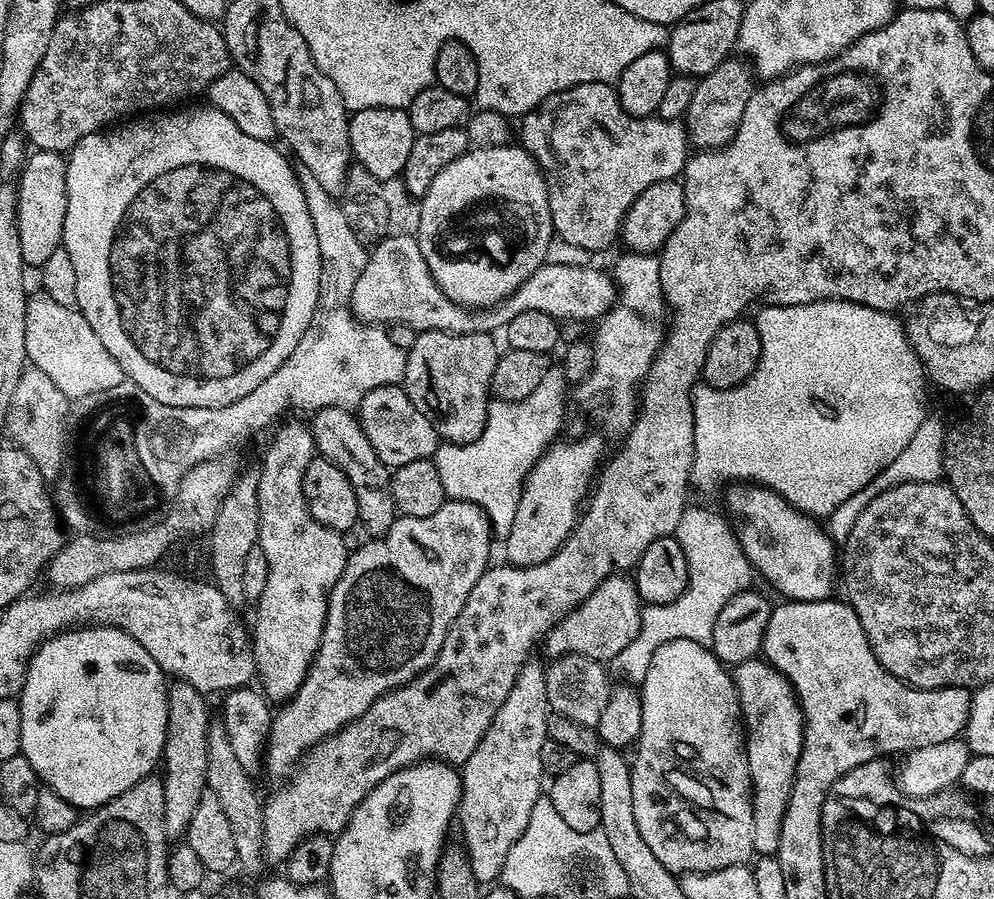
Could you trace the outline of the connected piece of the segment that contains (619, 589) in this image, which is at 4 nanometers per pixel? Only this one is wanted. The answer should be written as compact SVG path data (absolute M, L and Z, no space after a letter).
M624 574L607 576L594 590L594 594L590 594L590 598L586 598L586 602L582 602L569 616L564 617L548 633L546 639L543 641L542 649L544 648L544 652L548 655L548 658L571 654L574 656L589 656L591 660L601 662L615 661L616 656L622 654L622 650L626 650L626 646L630 646L630 642L634 642L634 638L640 629L641 611L642 601L636 589L635 579L629 578Z

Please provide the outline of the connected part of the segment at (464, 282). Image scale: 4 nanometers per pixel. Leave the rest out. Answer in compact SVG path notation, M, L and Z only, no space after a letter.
M522 146L473 147L466 154L462 154L462 158L454 158L454 162L450 162L450 166L446 166L446 170L438 173L438 178L434 178L434 182L430 182L430 190L426 190L426 194L419 204L420 221L416 224L414 235L422 250L422 258L426 258L426 266L430 270L434 282L438 282L442 294L446 294L446 298L450 298L455 304L461 304L463 308L488 308L492 304L502 302L510 294L514 294L514 290L518 290L518 286L522 286L522 282L526 282L526 278L530 278L530 274L534 274L534 270L538 270L546 263L547 248L554 237L548 187L535 158Z

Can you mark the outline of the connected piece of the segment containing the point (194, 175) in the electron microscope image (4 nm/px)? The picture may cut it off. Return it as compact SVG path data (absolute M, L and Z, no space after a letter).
M184 106L179 110L156 110L151 114L129 119L127 122L117 123L107 130L86 134L86 138L82 138L73 146L72 151L66 156L68 165L66 170L66 222L64 223L62 247L66 249L71 260L74 261L76 285L78 286L76 308L84 315L86 322L90 322L90 330L94 330L94 334L98 334L102 346L106 346L106 350L110 350L114 362L118 362L118 366L122 366L125 377L131 383L142 386L142 390L146 390L146 394L150 394L150 398L158 398L158 402L166 402L166 406L214 406L221 408L222 406L230 406L230 402L238 402L238 398L250 394L250 390L256 389L257 386L262 386L262 382L266 382L266 378L270 378L270 374L274 374L274 370L278 370L278 366L282 366L282 362L286 362L286 358L290 358L290 354L294 354L294 346L298 346L302 334L306 334L306 330L314 318L314 310L318 306L318 294L320 293L318 234L314 234L314 222L310 222L310 210L306 210L306 198L304 191L300 188L297 169L291 159L288 161L275 148L277 146L275 143L250 138L250 134L238 130L236 123L226 114L219 112L217 108L211 106L203 106L204 108L188 107L192 106Z

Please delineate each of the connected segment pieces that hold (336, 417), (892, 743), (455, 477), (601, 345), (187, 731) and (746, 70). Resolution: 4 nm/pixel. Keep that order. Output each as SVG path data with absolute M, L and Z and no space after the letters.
M340 407L319 408L310 420L316 451L324 459L334 462L349 478L358 498L358 524L372 538L384 536L397 518L396 503L392 497L391 469L381 462L370 440L366 438L359 419L349 410Z
M829 598L827 600L794 600L791 602L780 602L776 604L770 614L770 622L766 626L764 635L764 647L762 649L763 659L772 664L792 684L796 696L800 699L800 708L804 711L804 750L800 755L799 766L796 768L796 781L792 784L791 803L819 805L828 797L829 790L850 770L862 766L871 760L879 760L884 752L900 752L907 754L922 746L938 746L938 742L955 740L967 729L968 715L972 706L972 692L967 688L914 688L911 684L894 678L880 665L878 658L874 658L874 650L870 650L870 642L862 630L862 622L858 622L858 614L854 614L852 605L843 599Z
M549 367L534 394L521 400L493 399L489 403L488 421L477 440L469 444L444 442L437 447L434 463L438 478L442 478L445 497L465 500L481 508L488 515L497 537L510 534L524 482L557 439L556 431L564 420L564 387L563 367Z
M646 252L624 254L616 264L614 283L616 302L595 325L592 372L575 385L576 408L602 431L624 434L632 427L642 385L664 344L670 327L670 309L662 294L659 255Z
M185 680L168 684L168 733L162 757L162 779L166 794L164 832L170 838L180 838L187 833L190 818L194 818L194 809L198 806L198 798L202 798L204 789L208 787L207 736L210 718L208 704L204 700L207 700L205 693Z
M729 58L723 60L710 74L699 77L694 98L690 102L682 120L688 129L688 142L696 150L715 150L725 148L732 141L738 126L742 122L742 114L746 110L746 102L750 102L754 91L754 73L743 59Z

